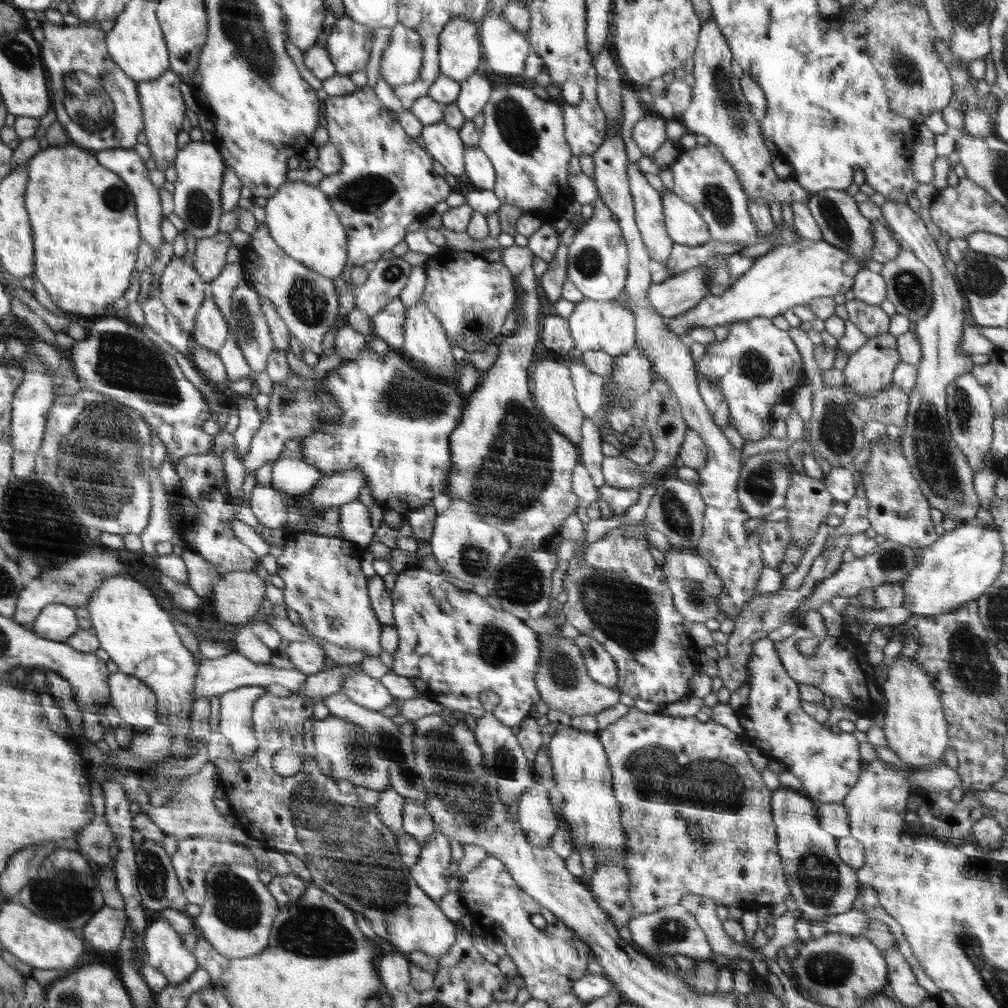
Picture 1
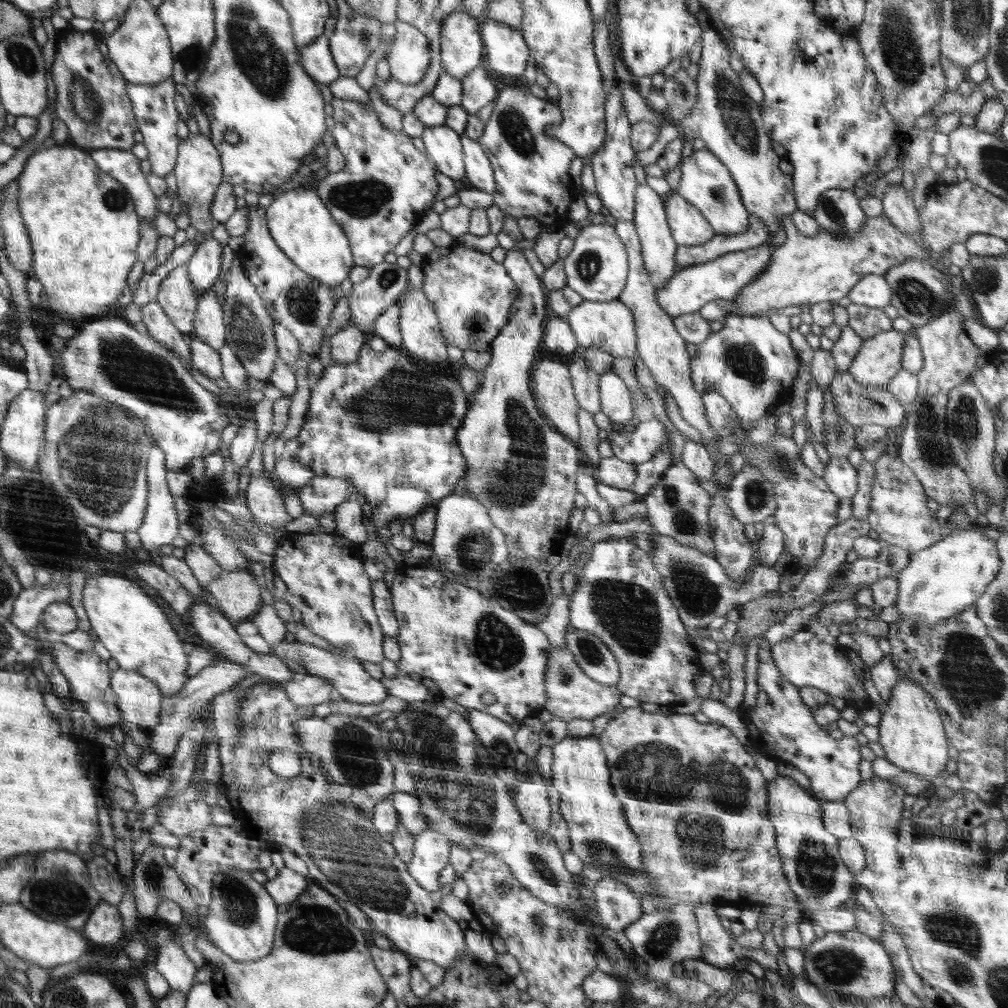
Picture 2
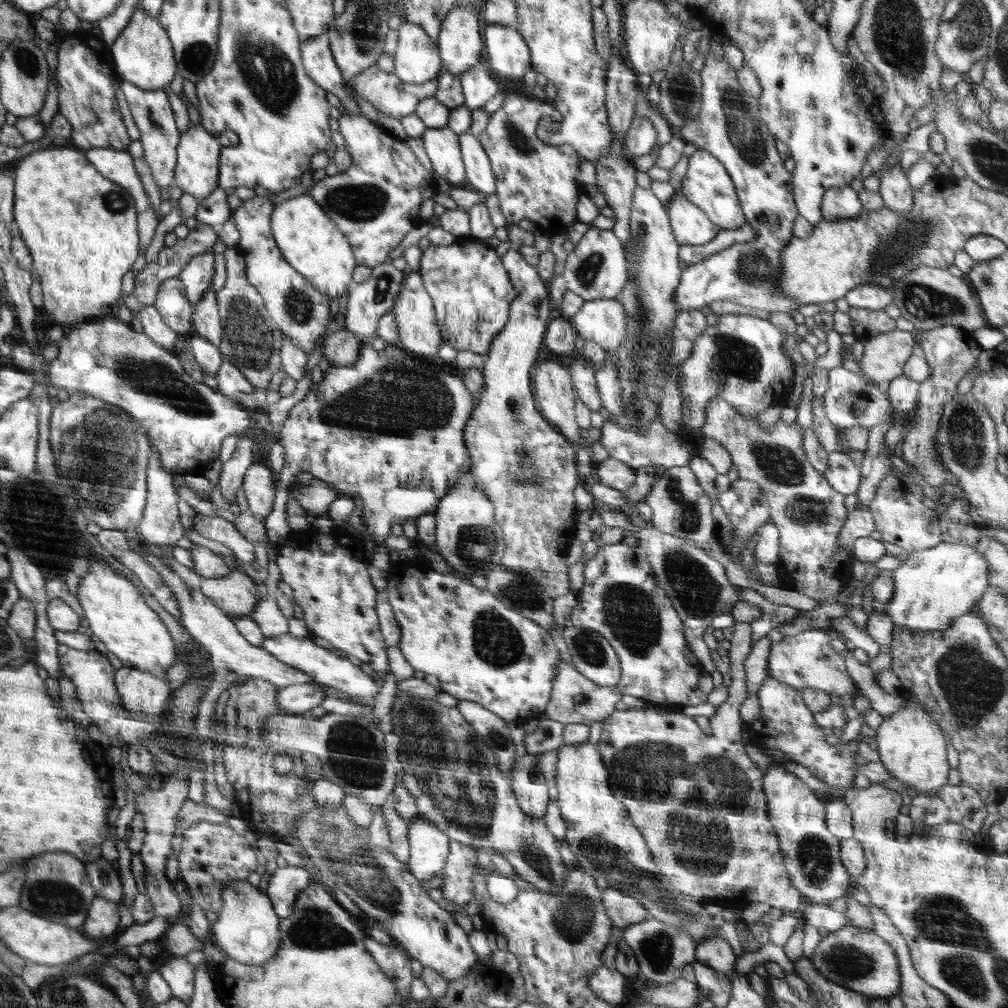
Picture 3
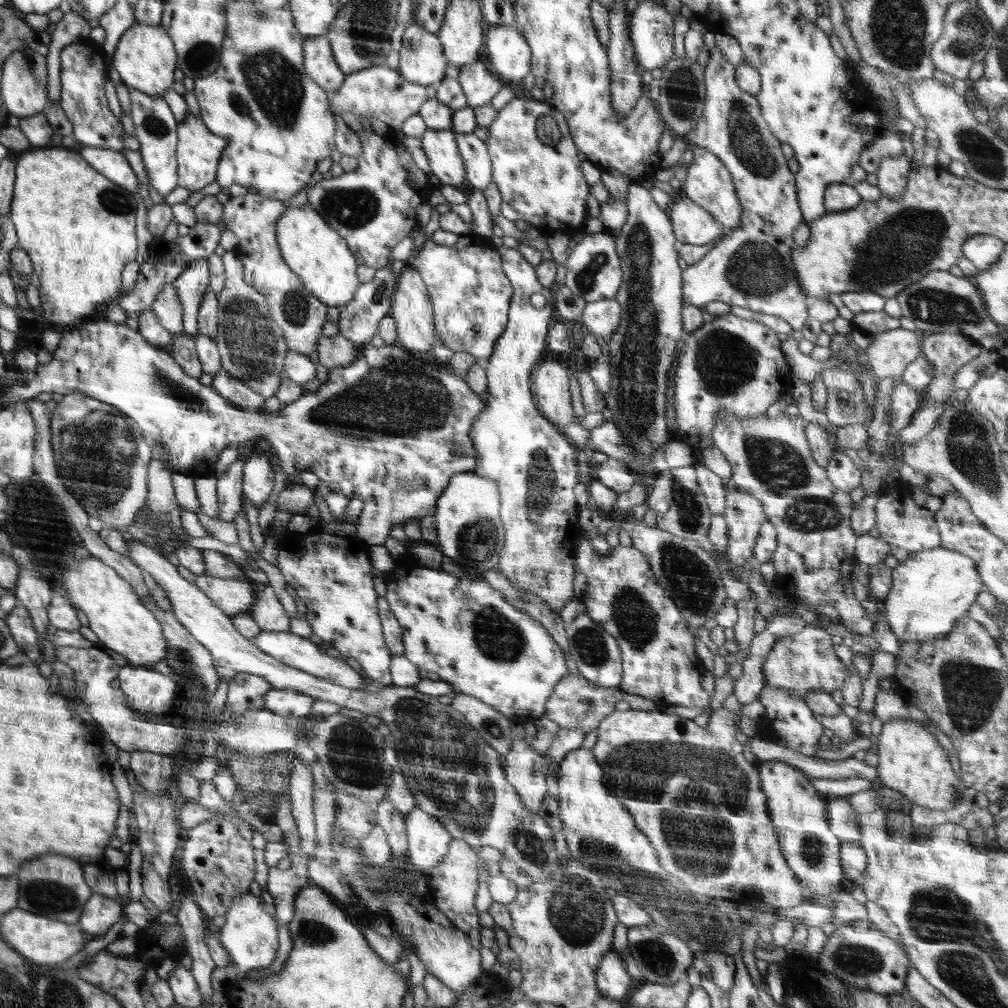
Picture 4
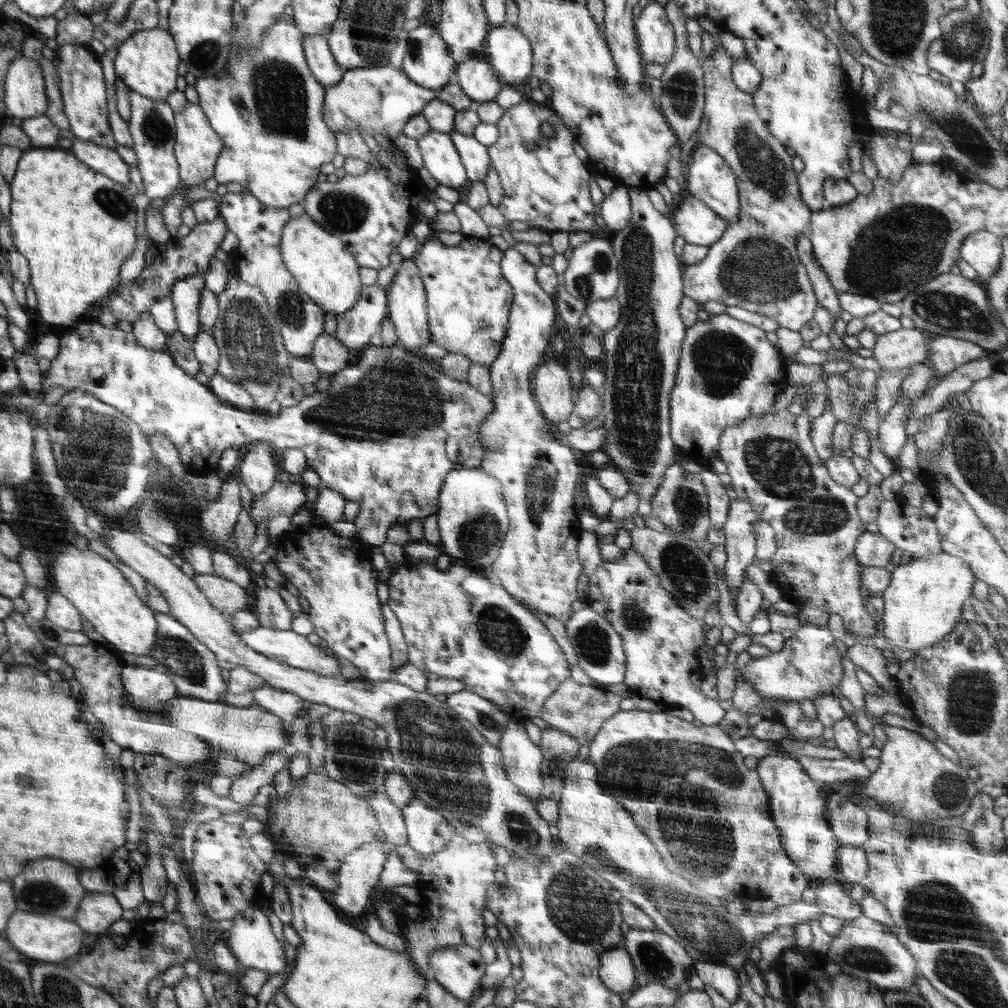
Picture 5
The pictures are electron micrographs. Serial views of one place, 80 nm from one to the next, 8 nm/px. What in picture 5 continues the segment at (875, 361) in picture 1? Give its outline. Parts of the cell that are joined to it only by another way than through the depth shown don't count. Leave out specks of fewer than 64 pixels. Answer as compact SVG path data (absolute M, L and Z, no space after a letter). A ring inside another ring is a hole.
M899 328L878 336L872 354L881 371L894 371L910 367L916 363L927 362L930 337L926 331L918 328Z

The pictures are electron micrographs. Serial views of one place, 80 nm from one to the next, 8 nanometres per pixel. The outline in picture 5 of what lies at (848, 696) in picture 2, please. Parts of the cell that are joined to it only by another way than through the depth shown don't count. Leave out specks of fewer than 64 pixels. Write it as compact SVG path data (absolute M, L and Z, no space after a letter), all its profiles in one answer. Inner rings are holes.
M803 624L795 632L794 637L785 639L784 645L779 652L771 652L767 656L756 657L746 664L743 676L740 676L737 665L738 681L748 681L764 700L780 699L788 701L798 701L813 699L820 695L830 695L840 684L843 677L843 666L841 655L836 649L835 640L827 626L816 626L814 624Z

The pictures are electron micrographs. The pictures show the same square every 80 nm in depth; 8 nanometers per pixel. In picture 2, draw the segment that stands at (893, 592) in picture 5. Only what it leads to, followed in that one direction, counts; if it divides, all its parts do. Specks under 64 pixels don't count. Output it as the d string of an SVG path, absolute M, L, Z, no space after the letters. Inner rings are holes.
M954 531L942 536L936 544L911 553L908 566L902 570L898 579L898 600L894 607L900 613L901 620L910 624L926 624L932 626L946 622L947 618L972 606L986 587L996 578L1001 567L1001 558L998 554L997 542L980 531Z

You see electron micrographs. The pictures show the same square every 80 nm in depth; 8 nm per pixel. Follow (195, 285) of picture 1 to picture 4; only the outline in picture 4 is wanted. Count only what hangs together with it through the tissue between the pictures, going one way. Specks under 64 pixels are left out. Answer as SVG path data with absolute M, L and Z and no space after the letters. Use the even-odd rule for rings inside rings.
M174 283L163 286L151 309L168 332L183 333L183 303L179 299Z

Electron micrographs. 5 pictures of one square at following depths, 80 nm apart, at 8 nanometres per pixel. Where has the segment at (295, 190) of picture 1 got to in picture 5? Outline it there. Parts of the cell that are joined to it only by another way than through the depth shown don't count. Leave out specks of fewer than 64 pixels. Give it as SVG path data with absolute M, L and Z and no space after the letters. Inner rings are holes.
M303 213L285 222L279 247L284 266L294 277L299 289L305 295L308 295L322 310L325 310L326 313L333 312L335 316L338 316L340 313L348 312L348 309L351 309L356 304L363 287L359 275L360 266L336 234L329 233L311 216Z

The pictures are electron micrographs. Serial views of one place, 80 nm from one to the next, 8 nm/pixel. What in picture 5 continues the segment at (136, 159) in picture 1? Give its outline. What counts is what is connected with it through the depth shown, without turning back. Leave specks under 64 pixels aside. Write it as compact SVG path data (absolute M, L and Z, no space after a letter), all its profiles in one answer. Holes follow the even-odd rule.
M75 139L70 152L90 168L96 169L96 172L104 173L104 176L111 177L112 180L125 184L125 186L130 182L128 165L115 149Z

